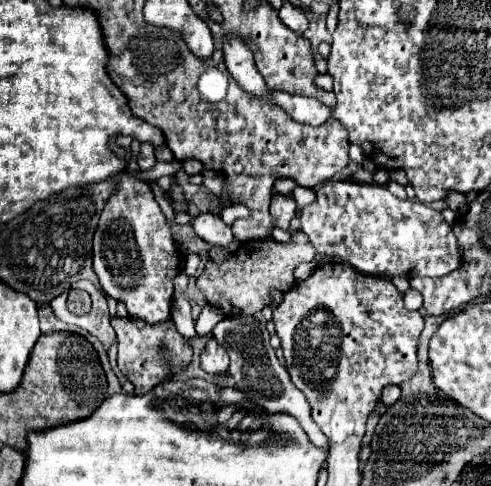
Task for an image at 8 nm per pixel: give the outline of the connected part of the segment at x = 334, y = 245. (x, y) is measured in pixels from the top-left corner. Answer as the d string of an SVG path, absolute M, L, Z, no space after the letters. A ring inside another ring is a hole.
M355 180L321 184L315 202L303 208L301 228L317 254L337 256L371 276L445 276L461 264L455 234L441 212L421 202L401 200L379 184Z

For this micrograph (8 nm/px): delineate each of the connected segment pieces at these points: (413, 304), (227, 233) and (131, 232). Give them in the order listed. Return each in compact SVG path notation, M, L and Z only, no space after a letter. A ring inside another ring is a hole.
M409 288L403 298L405 298L405 308L409 308L409 310L419 310L421 308L421 294L417 290Z
M199 214L193 220L193 228L197 236L201 236L205 242L213 246L229 248L229 244L233 244L231 226L227 226L217 214Z
M127 172L115 176L119 180L119 190L107 200L97 232L93 238L93 268L99 276L99 284L103 286L105 294L123 302L127 306L129 316L147 324L163 324L171 322L171 304L173 304L173 280L181 272L181 252L171 236L171 230L165 222L165 216L149 190L149 186L141 180L133 180Z

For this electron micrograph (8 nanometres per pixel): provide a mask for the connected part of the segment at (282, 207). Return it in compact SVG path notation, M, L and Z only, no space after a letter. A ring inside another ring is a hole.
M277 194L271 200L271 218L273 226L281 230L289 230L289 220L295 216L295 200L291 196L281 196Z

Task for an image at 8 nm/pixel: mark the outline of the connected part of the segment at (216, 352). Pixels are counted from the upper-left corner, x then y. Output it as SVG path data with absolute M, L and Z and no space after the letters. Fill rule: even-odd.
M209 338L207 346L201 354L201 368L209 374L221 374L227 370L227 366L229 366L227 350L215 338Z

